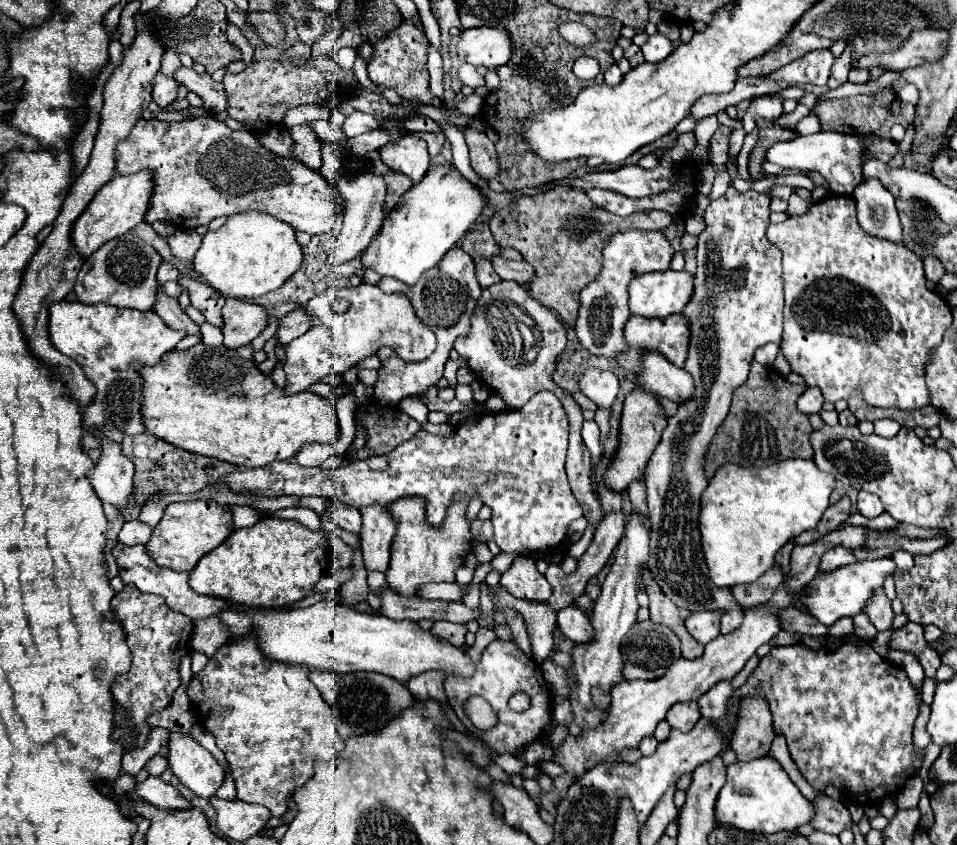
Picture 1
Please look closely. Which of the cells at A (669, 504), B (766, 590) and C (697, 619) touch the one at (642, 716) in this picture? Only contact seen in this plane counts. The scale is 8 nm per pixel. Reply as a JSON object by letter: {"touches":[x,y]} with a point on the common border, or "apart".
{"A":{"touches":[736,628]},"B":{"touches":[756,606]},"C":{"touches":[713,639]}}

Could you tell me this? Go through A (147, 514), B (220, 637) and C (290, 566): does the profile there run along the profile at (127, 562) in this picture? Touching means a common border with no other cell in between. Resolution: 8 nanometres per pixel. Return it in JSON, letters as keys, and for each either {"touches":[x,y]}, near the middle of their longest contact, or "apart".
{"A":"apart","B":{"touches":[206,617]},"C":{"touches":[204,594]}}

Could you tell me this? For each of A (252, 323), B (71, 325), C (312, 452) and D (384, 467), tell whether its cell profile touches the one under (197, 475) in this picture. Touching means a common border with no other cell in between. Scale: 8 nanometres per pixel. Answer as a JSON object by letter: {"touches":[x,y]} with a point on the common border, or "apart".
{"A":"apart","B":{"touches":[132,434]},"C":"apart","D":{"touches":[223,475]}}

